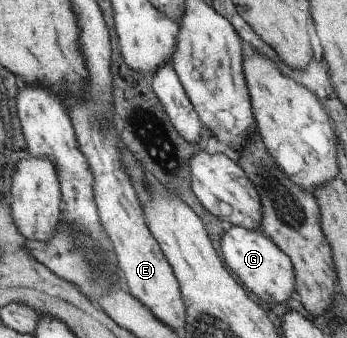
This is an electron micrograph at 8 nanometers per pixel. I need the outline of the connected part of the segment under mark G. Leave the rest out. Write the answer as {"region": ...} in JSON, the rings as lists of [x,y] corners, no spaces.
{"region":[[[232,225],[221,236],[219,252],[223,264],[244,284],[244,288],[271,307],[286,302],[290,294],[295,292],[294,271],[290,259],[262,232]]]}

